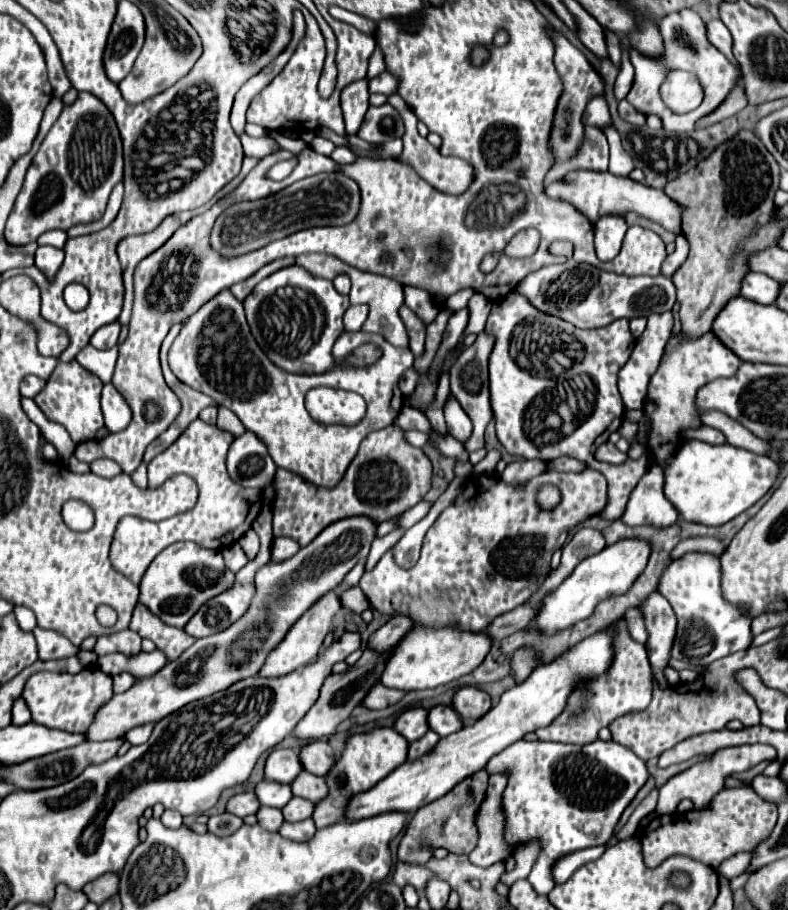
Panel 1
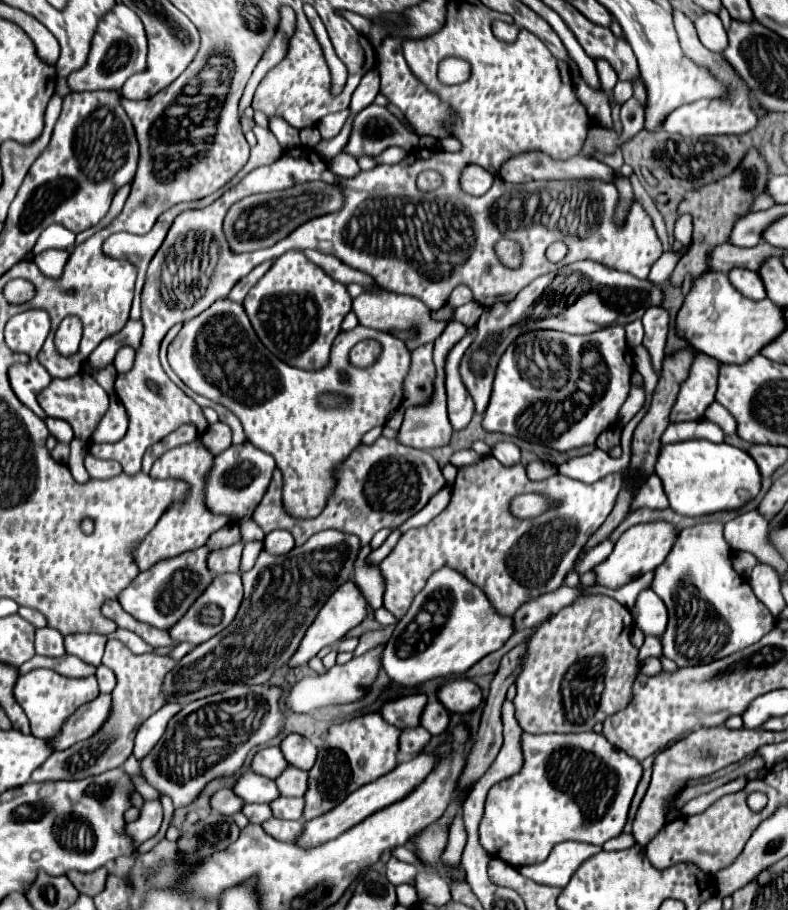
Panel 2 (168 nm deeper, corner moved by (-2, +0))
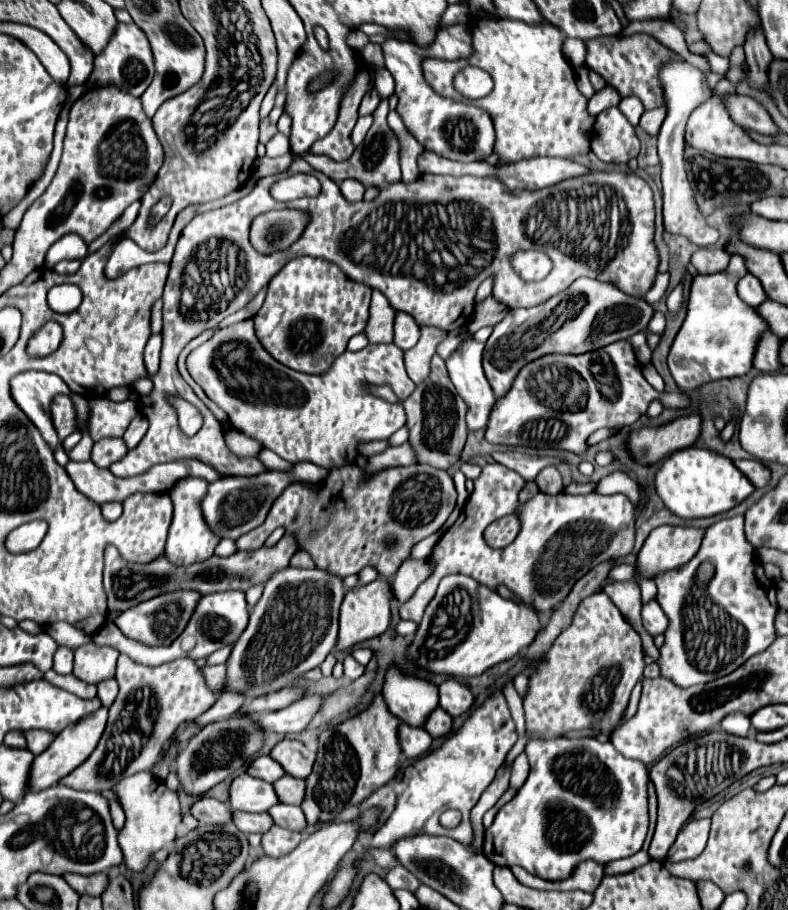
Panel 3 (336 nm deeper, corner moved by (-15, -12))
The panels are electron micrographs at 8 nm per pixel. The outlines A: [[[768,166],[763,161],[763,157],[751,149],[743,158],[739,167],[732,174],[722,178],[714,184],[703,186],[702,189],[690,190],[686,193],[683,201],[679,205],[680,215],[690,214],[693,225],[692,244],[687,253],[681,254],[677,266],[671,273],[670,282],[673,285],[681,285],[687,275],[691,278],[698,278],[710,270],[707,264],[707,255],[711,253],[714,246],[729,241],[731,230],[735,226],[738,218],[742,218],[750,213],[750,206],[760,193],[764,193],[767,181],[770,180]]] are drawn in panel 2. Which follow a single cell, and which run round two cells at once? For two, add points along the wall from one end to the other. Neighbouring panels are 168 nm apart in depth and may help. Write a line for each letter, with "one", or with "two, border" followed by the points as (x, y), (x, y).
A: one

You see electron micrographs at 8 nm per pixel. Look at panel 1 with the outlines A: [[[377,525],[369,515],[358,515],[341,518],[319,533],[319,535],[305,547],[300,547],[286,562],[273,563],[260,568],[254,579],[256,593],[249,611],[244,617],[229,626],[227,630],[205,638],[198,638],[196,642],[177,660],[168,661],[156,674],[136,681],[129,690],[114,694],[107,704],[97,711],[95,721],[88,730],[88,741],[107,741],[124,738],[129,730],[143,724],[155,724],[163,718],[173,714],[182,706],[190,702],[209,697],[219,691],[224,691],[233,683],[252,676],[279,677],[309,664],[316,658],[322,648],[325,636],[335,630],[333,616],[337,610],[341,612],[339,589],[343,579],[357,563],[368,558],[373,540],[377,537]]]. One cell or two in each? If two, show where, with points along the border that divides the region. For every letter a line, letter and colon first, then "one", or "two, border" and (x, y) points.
A: two, border (336, 589), (332, 588), (325, 592), (284, 633), (284, 636), (266, 654), (257, 674)

